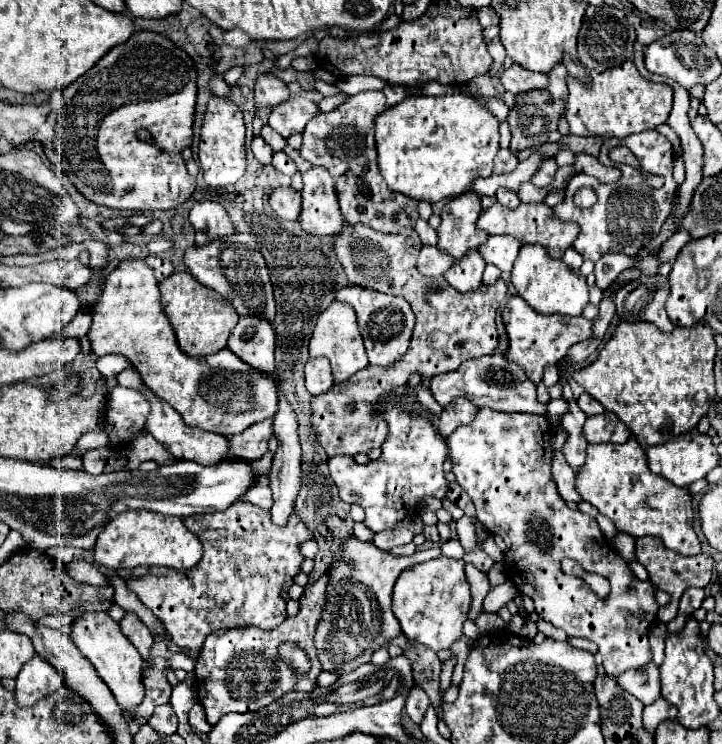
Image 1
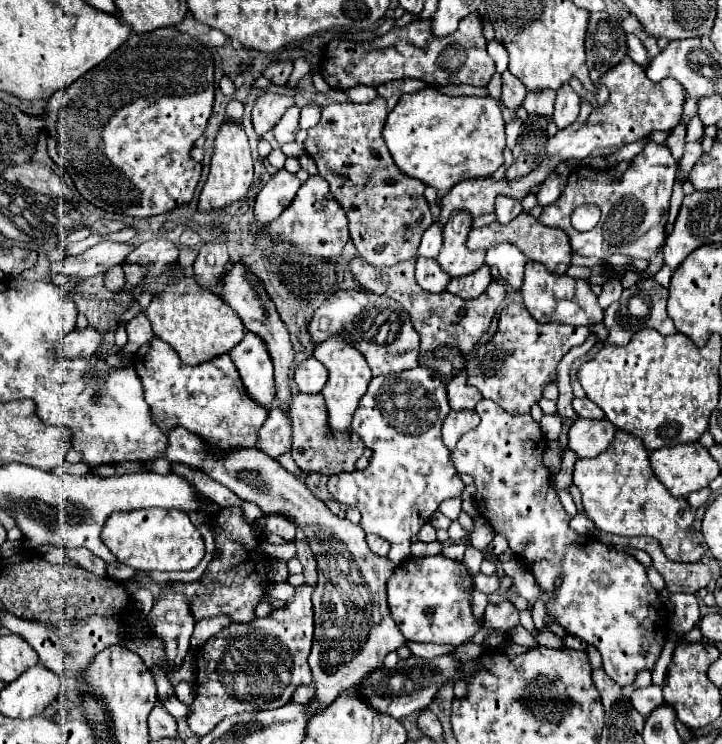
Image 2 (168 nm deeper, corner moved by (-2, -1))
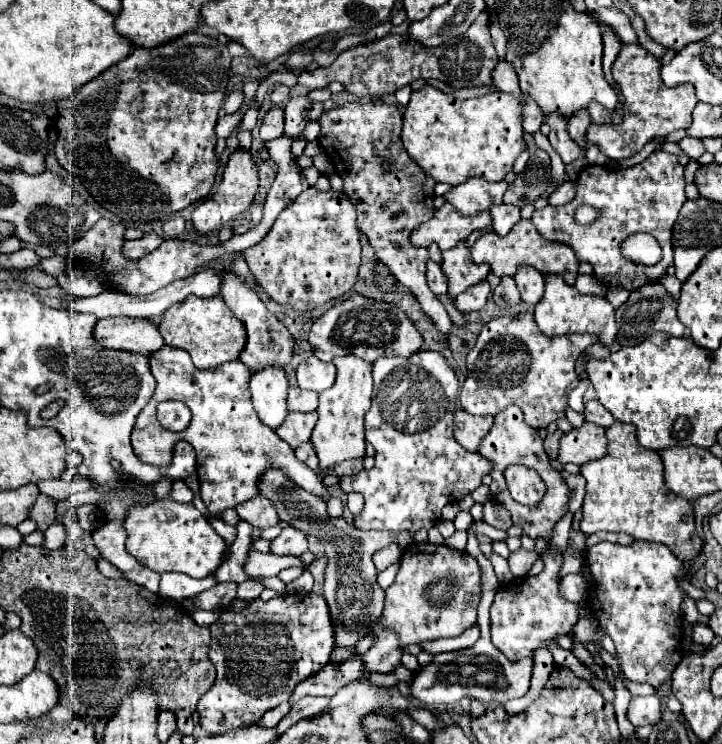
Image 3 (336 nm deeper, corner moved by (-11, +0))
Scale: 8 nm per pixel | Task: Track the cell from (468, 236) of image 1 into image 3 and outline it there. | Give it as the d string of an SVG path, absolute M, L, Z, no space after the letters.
M466 240L458 242L450 250L444 250L442 258L444 258L442 270L444 270L446 278L448 278L448 284L450 284L448 292L452 296L464 292L466 288L474 286L480 280L486 280L486 276L490 272L488 264L476 264L470 258L470 248L466 246Z

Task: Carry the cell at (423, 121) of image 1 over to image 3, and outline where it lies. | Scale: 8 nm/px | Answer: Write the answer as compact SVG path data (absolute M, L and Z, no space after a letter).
M426 84L410 96L400 138L410 158L436 182L456 186L474 176L496 182L512 170L514 160L526 148L520 112L520 102L506 92L458 100Z

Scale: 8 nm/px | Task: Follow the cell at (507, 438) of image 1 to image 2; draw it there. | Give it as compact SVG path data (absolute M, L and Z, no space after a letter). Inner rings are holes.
M491 399L477 403L475 411L481 417L481 425L465 433L457 447L451 451L451 459L459 473L473 477L477 495L475 503L479 513L491 523L495 533L501 533L515 555L519 555L525 569L535 577L545 593L555 591L555 601L541 597L547 605L547 613L557 617L557 623L565 627L567 633L579 635L583 641L595 645L603 655L605 673L621 687L631 685L639 671L653 671L663 643L667 639L667 611L663 609L659 593L647 579L645 567L633 557L607 545L593 541L585 535L577 535L569 527L569 515L565 513L557 493L549 485L549 469L543 465L545 437L541 425L531 419L531 415L511 415ZM555 579L561 579L555 589Z

